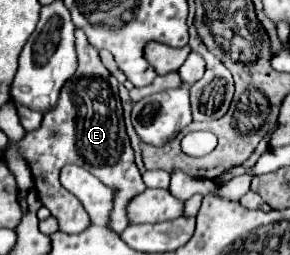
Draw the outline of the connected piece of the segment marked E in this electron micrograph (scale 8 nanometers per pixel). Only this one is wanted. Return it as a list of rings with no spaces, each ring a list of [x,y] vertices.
[[[75,30],[75,48],[79,60],[75,76],[63,84],[55,110],[43,114],[41,126],[37,130],[25,132],[23,140],[17,142],[17,148],[19,154],[27,158],[37,194],[43,206],[47,206],[51,214],[59,220],[61,232],[79,234],[87,230],[87,226],[91,226],[91,218],[81,202],[59,184],[59,170],[65,164],[81,166],[83,160],[83,168],[87,168],[95,178],[113,188],[115,198],[109,228],[121,234],[127,228],[125,206],[135,194],[145,190],[145,184],[137,164],[133,162],[133,148],[129,146],[129,136],[123,124],[123,108],[117,92],[117,80],[101,64],[99,52],[87,42],[83,30]]]

